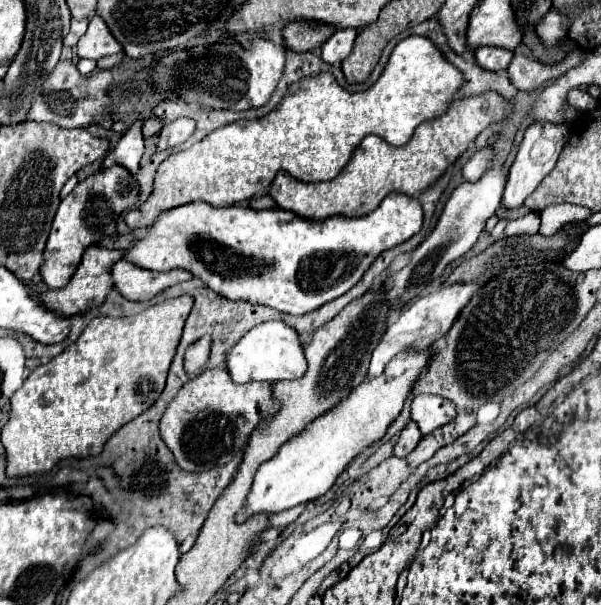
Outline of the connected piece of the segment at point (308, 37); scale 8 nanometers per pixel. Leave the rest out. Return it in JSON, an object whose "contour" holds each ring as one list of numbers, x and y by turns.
{"contour":[[292,21,282,29,282,41,284,47,294,51,314,51,318,49,336,29,332,25,324,23,312,23,312,21]]}

